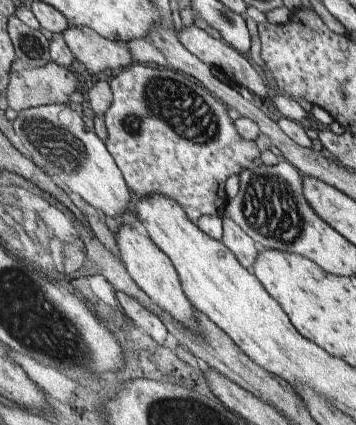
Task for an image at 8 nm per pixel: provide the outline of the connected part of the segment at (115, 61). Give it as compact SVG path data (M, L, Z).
M73 26L62 34L73 55L85 64L90 73L99 73L105 69L125 69L135 63L134 54L126 42L108 40L90 27Z

